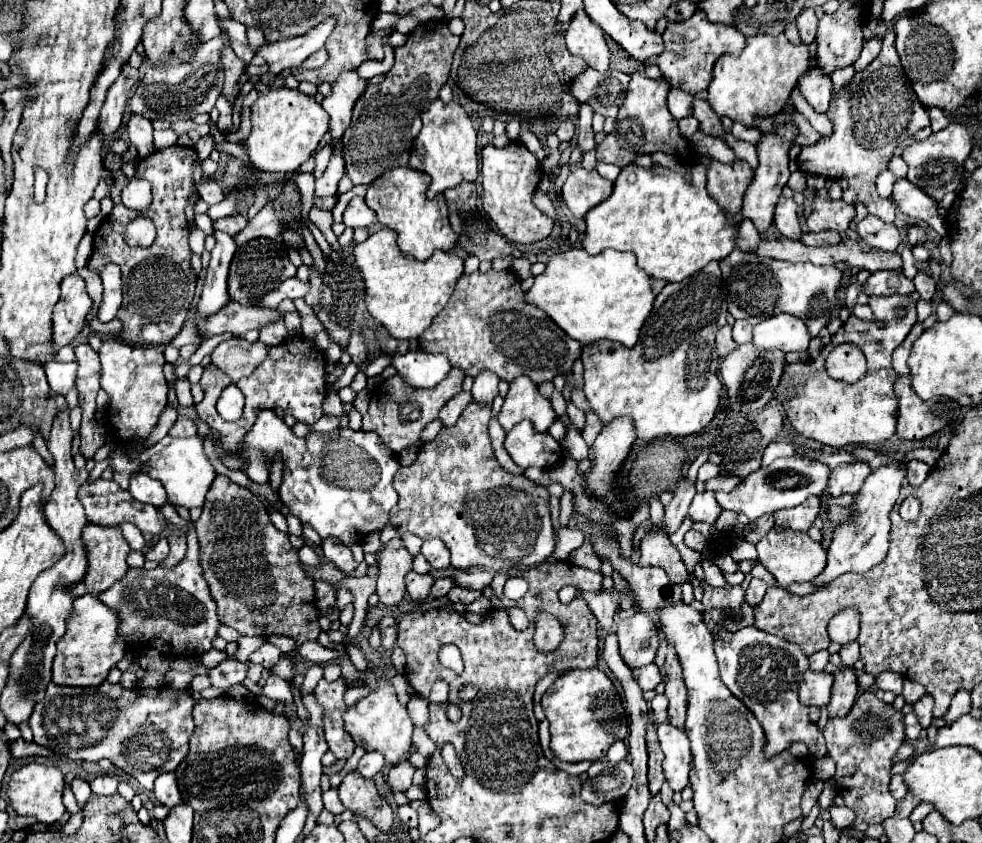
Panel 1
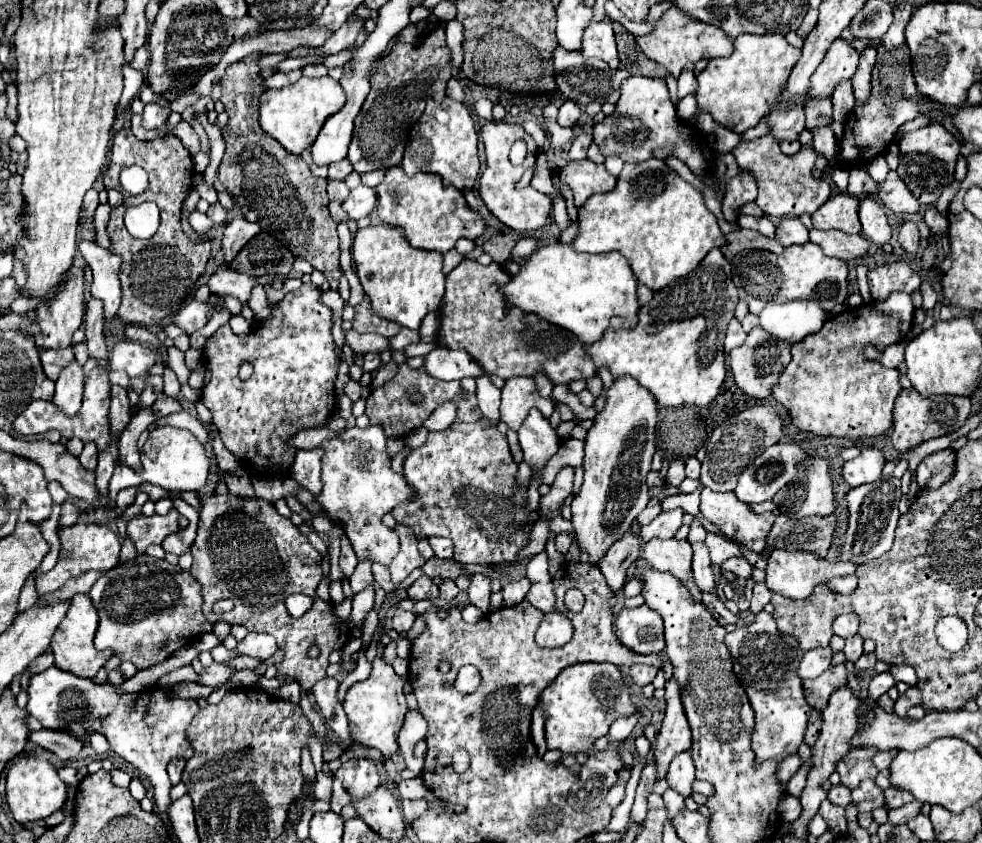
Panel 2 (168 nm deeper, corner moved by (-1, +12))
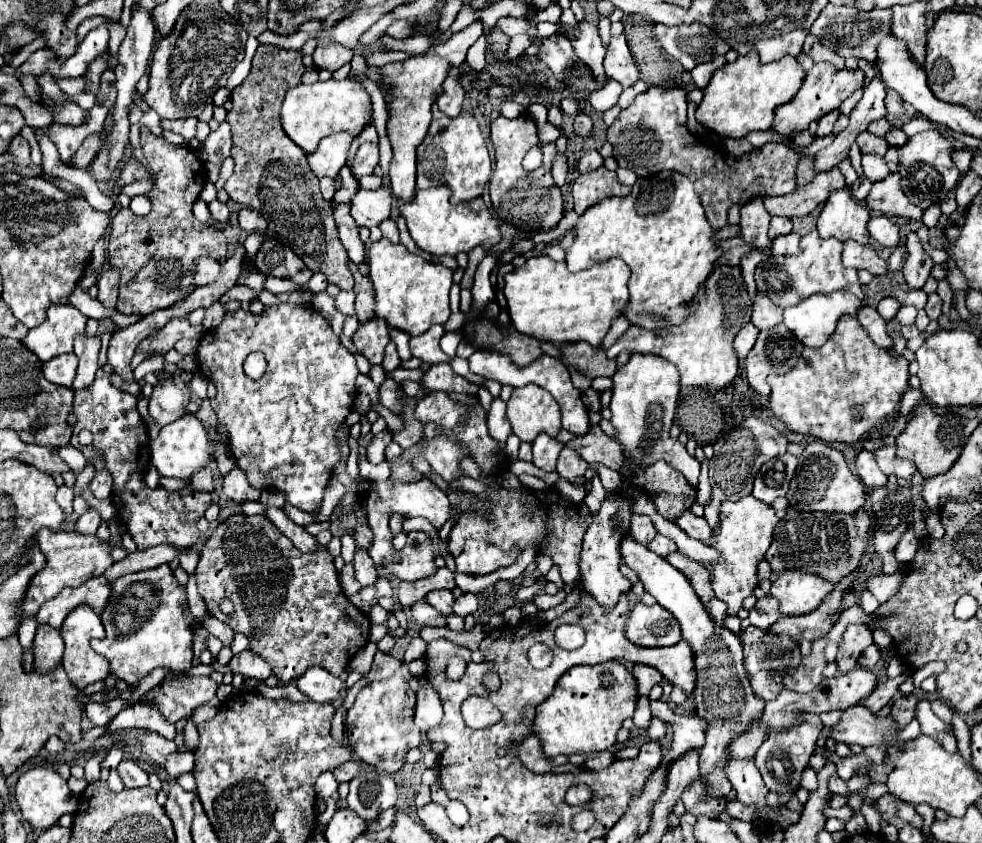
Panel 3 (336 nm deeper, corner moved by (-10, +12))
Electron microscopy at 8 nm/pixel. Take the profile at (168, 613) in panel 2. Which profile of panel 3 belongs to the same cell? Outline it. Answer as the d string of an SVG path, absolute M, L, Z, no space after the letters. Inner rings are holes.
M167 565L123 575L111 583L111 597L109 603L103 609L103 625L105 625L105 639L101 643L95 643L95 651L109 659L111 673L117 679L123 679L127 683L137 683L145 675L149 675L155 667L169 667L173 671L185 671L191 667L193 655L193 623L185 619L187 609L187 589L185 585L179 585L175 575L169 571Z

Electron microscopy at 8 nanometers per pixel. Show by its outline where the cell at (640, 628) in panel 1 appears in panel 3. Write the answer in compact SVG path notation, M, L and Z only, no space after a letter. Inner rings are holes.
M637 603L633 611L629 613L627 639L641 647L671 647L681 641L681 631L679 631L679 623L675 621L675 617L669 611L665 611L661 605L647 607L643 603Z

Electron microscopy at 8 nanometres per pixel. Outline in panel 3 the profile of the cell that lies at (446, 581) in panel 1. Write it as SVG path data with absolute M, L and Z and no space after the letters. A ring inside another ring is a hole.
M463 593L461 597L455 599L453 613L459 615L459 617L465 617L465 615L475 613L477 607L479 607L479 595L475 595L475 593Z

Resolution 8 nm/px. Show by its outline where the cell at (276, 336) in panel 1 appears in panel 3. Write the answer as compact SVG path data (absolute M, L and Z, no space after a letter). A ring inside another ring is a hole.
M251 271L247 277L239 277L237 283L251 287L255 293L261 293L261 291L265 289L265 277L259 275L259 273L253 273L253 271Z

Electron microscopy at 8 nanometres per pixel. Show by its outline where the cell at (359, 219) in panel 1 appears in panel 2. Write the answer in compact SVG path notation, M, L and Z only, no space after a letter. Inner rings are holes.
M360 185L360 187L350 191L350 195L348 195L348 199L344 201L342 207L344 207L344 211L348 213L350 219L358 221L360 217L366 217L366 215L372 213L372 209L376 207L376 201L378 201L376 189Z

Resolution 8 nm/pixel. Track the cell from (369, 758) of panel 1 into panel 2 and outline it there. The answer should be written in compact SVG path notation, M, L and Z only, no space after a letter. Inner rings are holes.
M372 759L346 761L334 773L334 777L338 781L342 781L342 785L350 793L352 801L358 801L358 799L364 799L364 797L372 795L382 783L380 775L378 775L378 767Z

